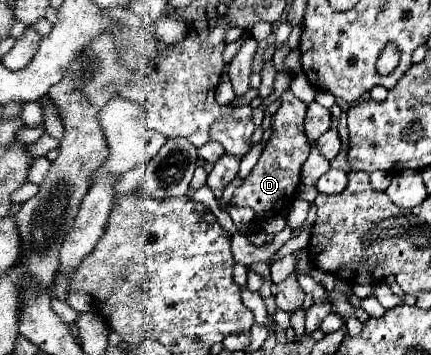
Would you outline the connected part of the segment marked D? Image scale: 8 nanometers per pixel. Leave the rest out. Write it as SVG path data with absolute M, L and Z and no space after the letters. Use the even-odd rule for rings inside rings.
M285 91L281 95L281 109L273 115L273 133L271 133L257 165L249 173L249 177L245 177L243 183L235 189L235 193L231 197L231 205L251 207L259 219L275 217L291 207L295 189L299 187L301 165L309 157L307 135L301 133L301 121L305 117L305 109L307 109L305 103L299 101L291 91Z

